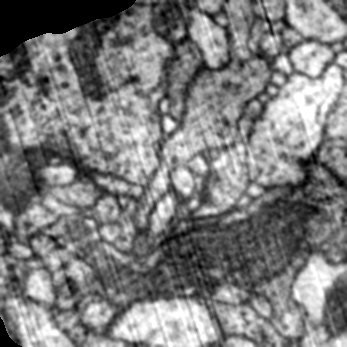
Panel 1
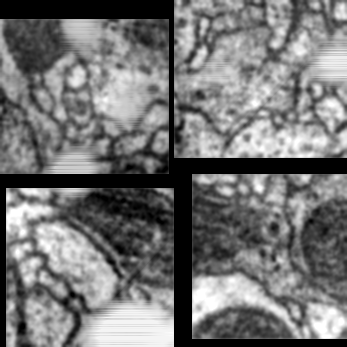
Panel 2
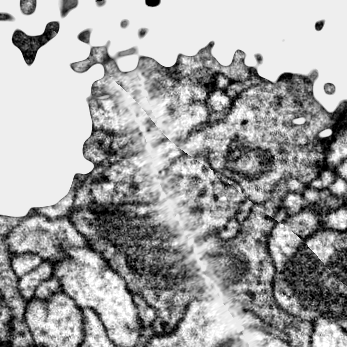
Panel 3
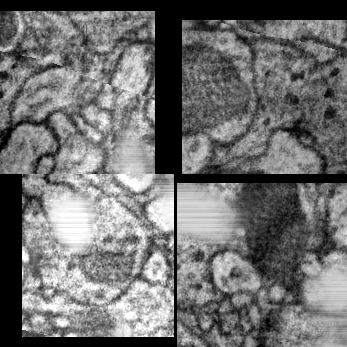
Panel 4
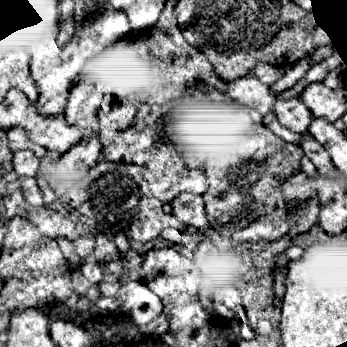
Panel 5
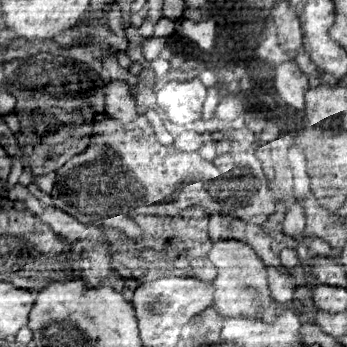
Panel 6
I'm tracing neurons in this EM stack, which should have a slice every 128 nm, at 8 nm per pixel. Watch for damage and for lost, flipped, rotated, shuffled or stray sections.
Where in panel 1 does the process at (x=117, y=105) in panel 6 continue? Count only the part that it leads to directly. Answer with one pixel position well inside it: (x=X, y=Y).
(x=182, y=179)

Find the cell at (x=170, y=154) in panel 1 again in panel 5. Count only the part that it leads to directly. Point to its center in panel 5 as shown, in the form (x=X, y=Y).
(x=245, y=172)

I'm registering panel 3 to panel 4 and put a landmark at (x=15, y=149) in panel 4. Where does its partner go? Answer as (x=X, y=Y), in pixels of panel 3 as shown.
(x=126, y=311)

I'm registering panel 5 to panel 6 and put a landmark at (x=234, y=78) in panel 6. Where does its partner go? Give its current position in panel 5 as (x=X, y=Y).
(x=137, y=322)

